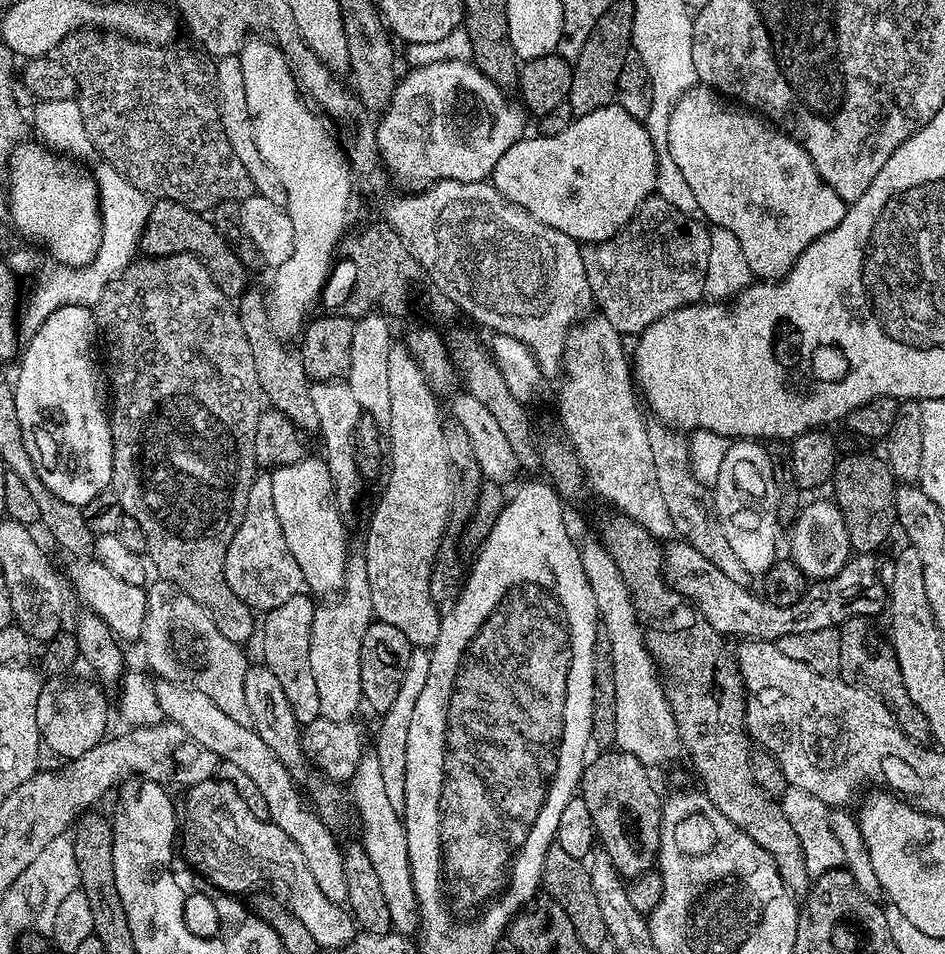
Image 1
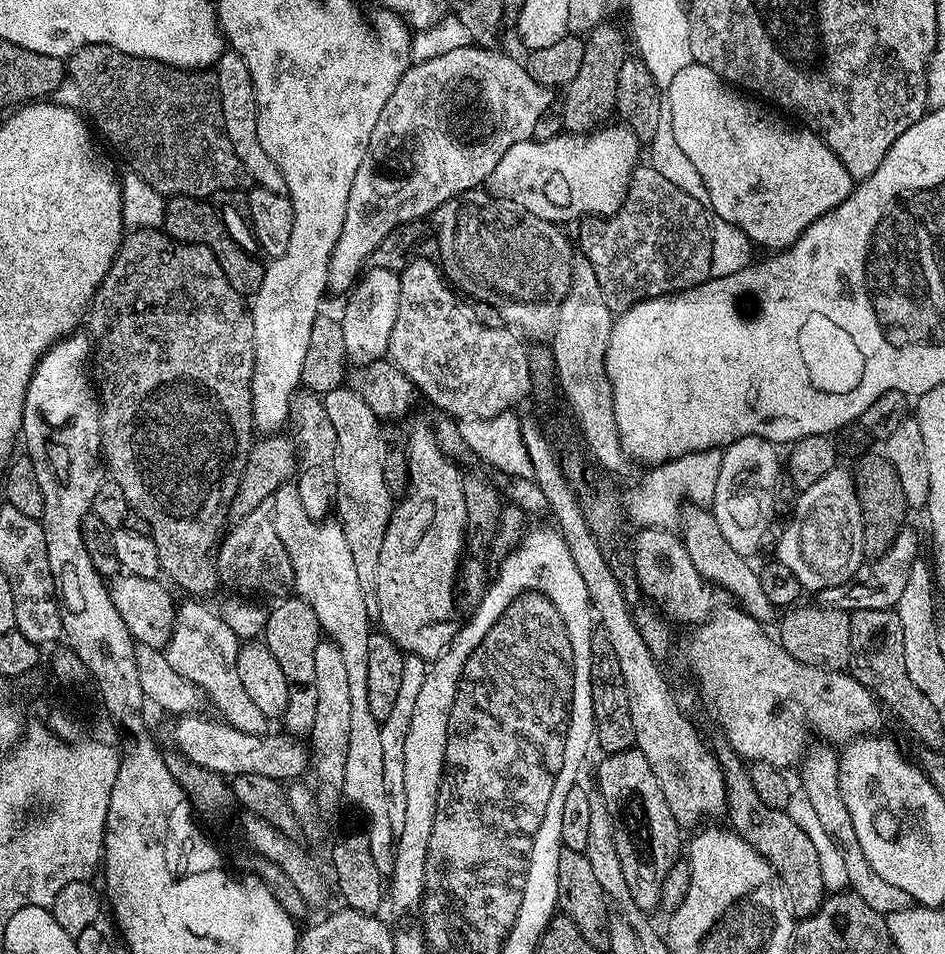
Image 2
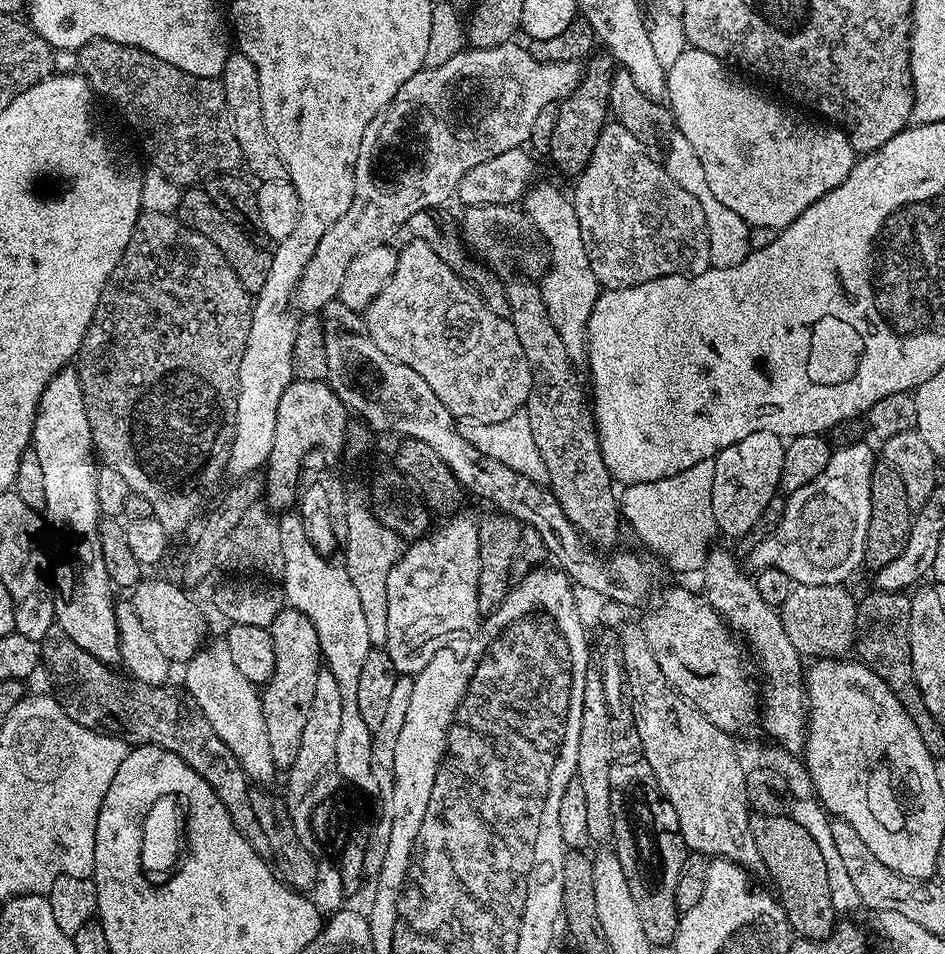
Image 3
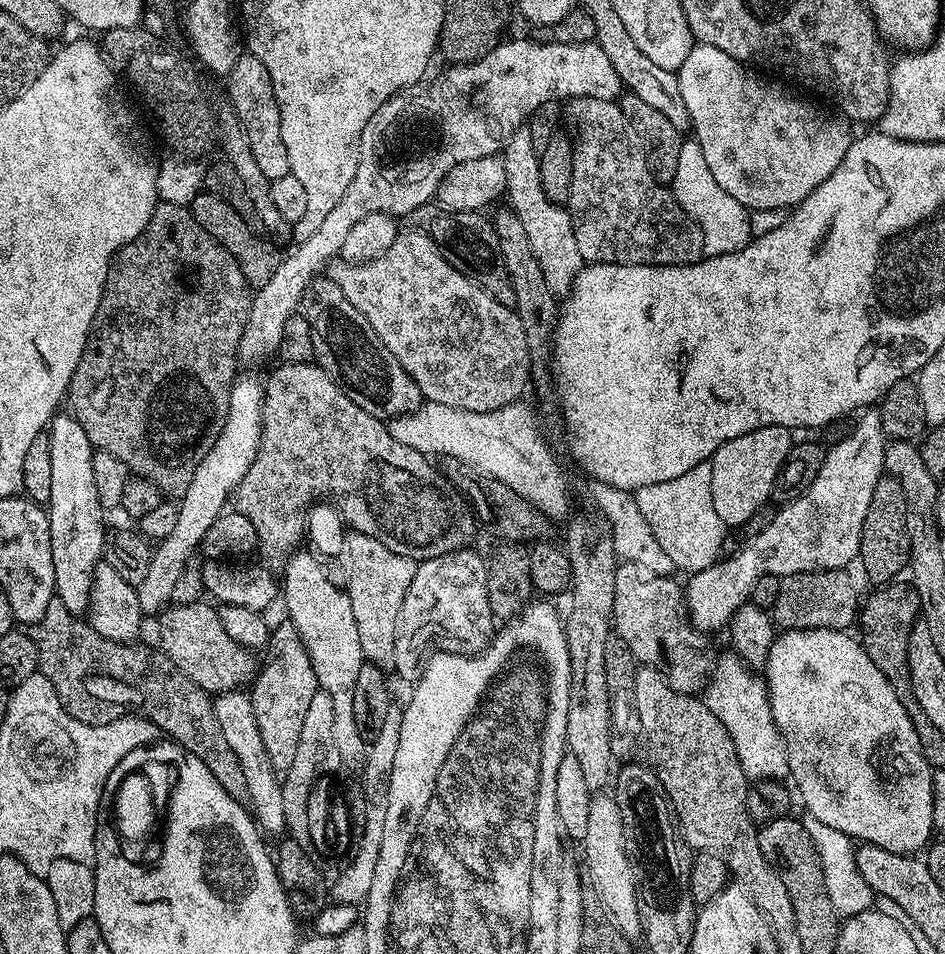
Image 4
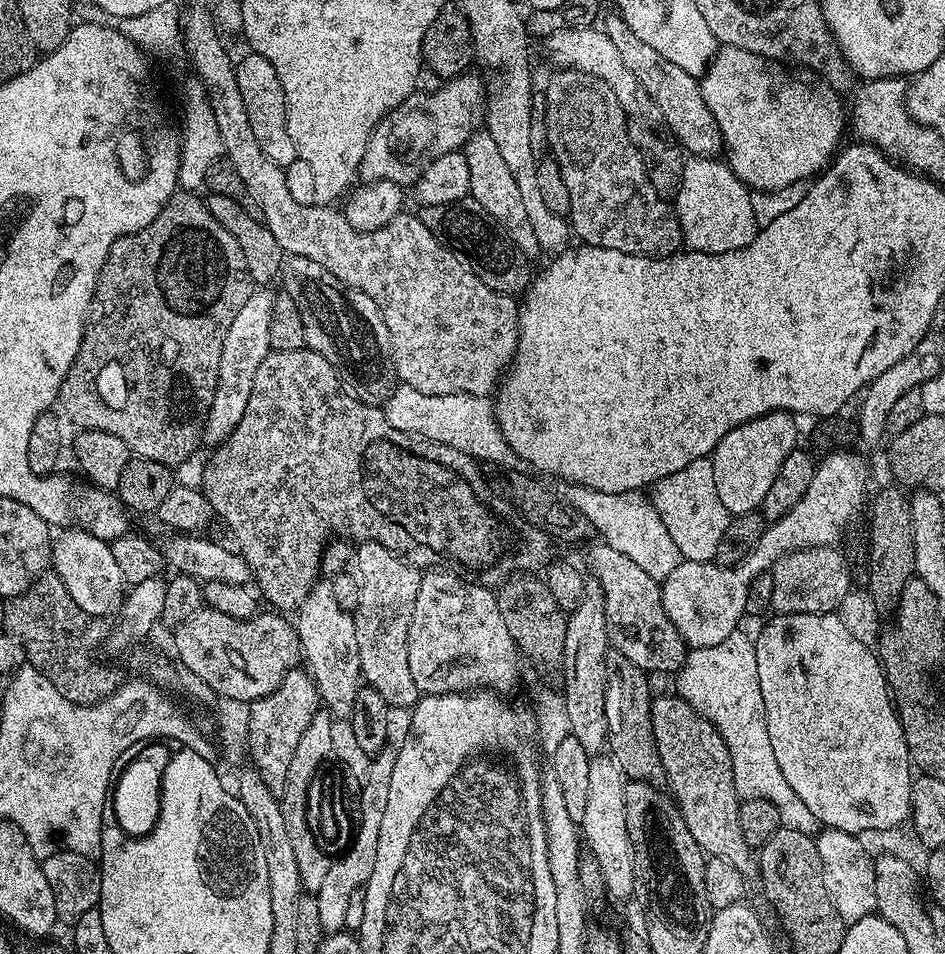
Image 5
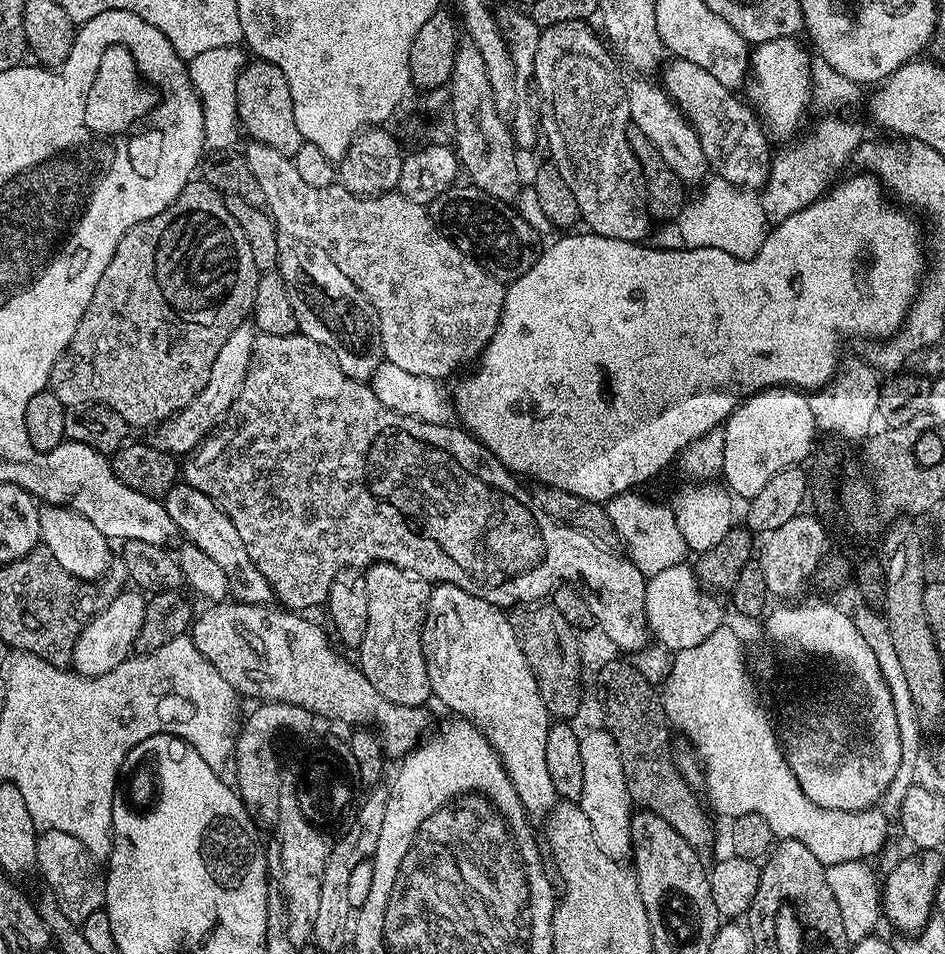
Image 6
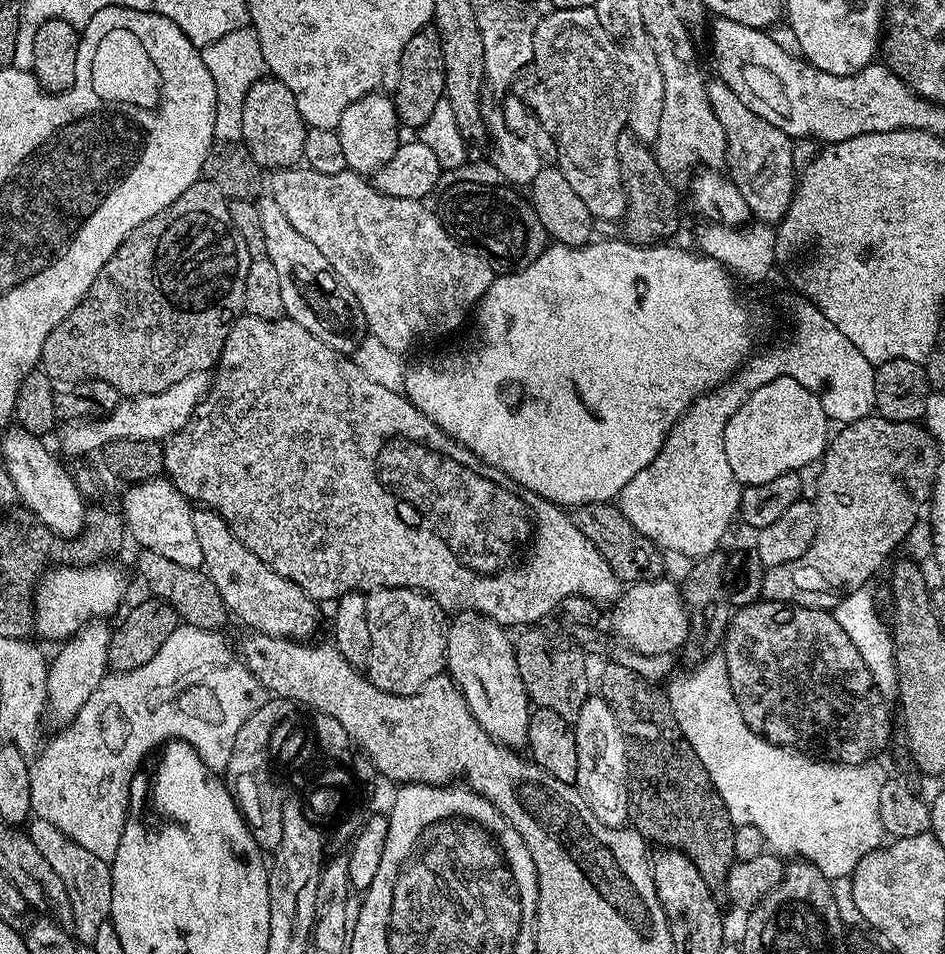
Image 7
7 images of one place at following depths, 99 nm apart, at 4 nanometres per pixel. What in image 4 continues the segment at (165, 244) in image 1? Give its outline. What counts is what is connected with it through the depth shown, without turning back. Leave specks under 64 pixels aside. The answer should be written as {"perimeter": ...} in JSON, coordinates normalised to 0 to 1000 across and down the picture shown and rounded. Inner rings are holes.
{"perimeter":[[[213,199],[201,215],[201,221],[210,233],[210,237],[214,237],[214,241],[218,241],[218,245],[222,245],[243,265],[248,275],[252,275],[252,283],[256,283],[263,303],[270,304],[281,300],[281,296],[286,296],[290,283],[294,283],[298,264],[287,256],[287,254],[289,255],[287,251],[278,252],[280,248],[263,237],[259,223],[253,222],[253,220],[255,221],[249,213],[235,212],[233,205],[222,203],[219,199]]]}

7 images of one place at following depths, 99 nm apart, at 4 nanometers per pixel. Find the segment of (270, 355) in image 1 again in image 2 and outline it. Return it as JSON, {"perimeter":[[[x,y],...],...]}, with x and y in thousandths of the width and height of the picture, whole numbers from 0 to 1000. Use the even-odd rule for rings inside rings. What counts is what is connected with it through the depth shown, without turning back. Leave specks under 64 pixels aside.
{"perimeter":[[[314,409],[305,421],[305,444],[308,460],[313,466],[313,497],[311,506],[320,521],[324,539],[333,545],[344,544],[352,536],[356,526],[356,473],[358,455],[349,434],[345,434],[342,418],[333,411]]]}

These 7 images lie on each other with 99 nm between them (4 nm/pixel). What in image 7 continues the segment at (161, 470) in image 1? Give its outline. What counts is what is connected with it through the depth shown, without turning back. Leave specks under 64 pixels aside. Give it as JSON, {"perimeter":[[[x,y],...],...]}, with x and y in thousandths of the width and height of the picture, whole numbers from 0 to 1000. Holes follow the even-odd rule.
{"perimeter":[[[213,187],[205,191],[205,195],[201,195],[201,199],[197,199],[197,203],[188,203],[188,208],[184,208],[184,212],[180,212],[180,216],[176,216],[176,220],[163,224],[163,229],[154,229],[154,233],[150,233],[150,237],[143,239],[129,254],[129,258],[125,258],[125,262],[119,267],[116,275],[112,275],[112,279],[108,279],[108,283],[104,283],[104,291],[99,291],[99,296],[93,307],[87,312],[87,317],[83,317],[83,321],[78,321],[78,325],[74,329],[70,329],[70,333],[65,340],[57,342],[57,346],[53,346],[53,354],[49,354],[42,372],[44,389],[56,400],[70,403],[76,403],[80,398],[116,400],[116,405],[121,405],[121,409],[125,409],[128,416],[139,417],[167,413],[180,405],[193,400],[201,392],[228,387],[229,383],[233,381],[233,372],[241,353],[241,345],[249,340],[251,331],[258,327],[260,283],[269,271],[260,262],[260,254],[256,254],[256,245],[252,245],[252,241],[248,241],[248,233],[243,233],[241,211],[241,206],[235,203],[235,199],[231,199],[231,195]]]}

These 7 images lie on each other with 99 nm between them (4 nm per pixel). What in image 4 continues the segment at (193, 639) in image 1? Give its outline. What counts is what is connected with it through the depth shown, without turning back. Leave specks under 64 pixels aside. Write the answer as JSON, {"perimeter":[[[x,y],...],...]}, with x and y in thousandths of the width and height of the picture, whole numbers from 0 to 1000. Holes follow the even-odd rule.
{"perimeter":[[[261,724],[234,725],[224,735],[226,748],[231,753],[231,761],[235,761],[235,770],[243,786],[248,786],[248,795],[252,795],[252,803],[256,803],[256,811],[260,816],[261,846],[268,860],[275,866],[280,877],[295,877],[303,869],[303,853],[298,842],[298,816],[286,803],[286,795],[281,790],[281,781],[277,779],[277,769],[273,765],[273,757],[269,754],[269,740],[266,729]]]}

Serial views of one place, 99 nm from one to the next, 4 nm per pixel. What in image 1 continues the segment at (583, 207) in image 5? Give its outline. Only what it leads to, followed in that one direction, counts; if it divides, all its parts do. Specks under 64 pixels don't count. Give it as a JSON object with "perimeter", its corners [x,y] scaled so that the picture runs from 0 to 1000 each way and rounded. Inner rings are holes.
{"perimeter":[[[697,203],[687,205],[651,252],[638,252],[617,261],[630,322],[657,350],[683,348],[714,323],[725,323],[745,310],[750,240],[740,230],[728,231],[727,224],[711,212]]]}

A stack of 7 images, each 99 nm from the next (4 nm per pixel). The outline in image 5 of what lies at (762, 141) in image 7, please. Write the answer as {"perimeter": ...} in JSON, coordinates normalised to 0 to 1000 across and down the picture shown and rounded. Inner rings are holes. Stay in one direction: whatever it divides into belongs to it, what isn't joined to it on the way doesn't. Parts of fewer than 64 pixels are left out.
{"perimeter":[[[654,15],[647,16],[638,18],[637,31],[643,37],[646,44],[650,44],[654,57],[658,57],[658,65],[667,69],[671,82],[675,82],[675,86],[684,90],[684,99],[692,103],[697,125],[699,127],[703,125],[707,129],[706,137],[713,144],[714,150],[732,164],[761,165],[766,146],[760,136],[760,128],[756,128],[756,119],[751,119],[751,111],[747,111],[747,103],[743,103],[741,84],[726,78],[722,69],[713,69],[713,65],[705,65],[705,61],[696,57],[696,52],[688,52],[684,44],[676,42]]]}

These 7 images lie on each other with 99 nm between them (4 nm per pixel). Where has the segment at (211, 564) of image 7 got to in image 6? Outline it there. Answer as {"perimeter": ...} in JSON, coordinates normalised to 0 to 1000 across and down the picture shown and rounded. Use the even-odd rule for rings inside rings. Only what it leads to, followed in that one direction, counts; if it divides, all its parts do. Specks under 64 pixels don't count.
{"perimeter":[[[187,505],[171,521],[174,537],[180,539],[180,547],[184,547],[187,559],[196,567],[202,568],[210,572],[231,592],[231,597],[239,602],[241,619],[247,630],[255,633],[280,633],[287,634],[290,629],[288,616],[277,606],[277,600],[260,581],[260,572],[256,572],[256,564],[248,556],[248,547],[225,524],[218,522],[214,514],[205,514],[205,509]]]}

